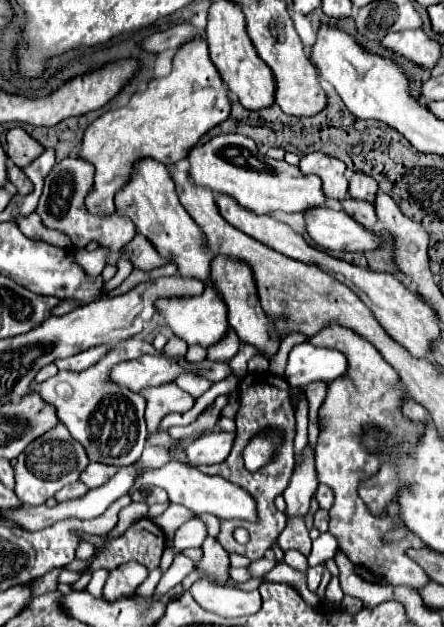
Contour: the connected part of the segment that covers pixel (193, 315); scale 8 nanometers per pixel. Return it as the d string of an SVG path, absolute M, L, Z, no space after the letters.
M205 289L203 295L197 297L187 297L187 299L161 299L157 303L157 311L163 315L163 323L165 327L169 327L173 331L173 335L185 339L189 345L191 343L201 343L203 347L209 347L211 343L219 341L229 323L227 323L227 307L223 303L223 299L213 291L213 289Z

